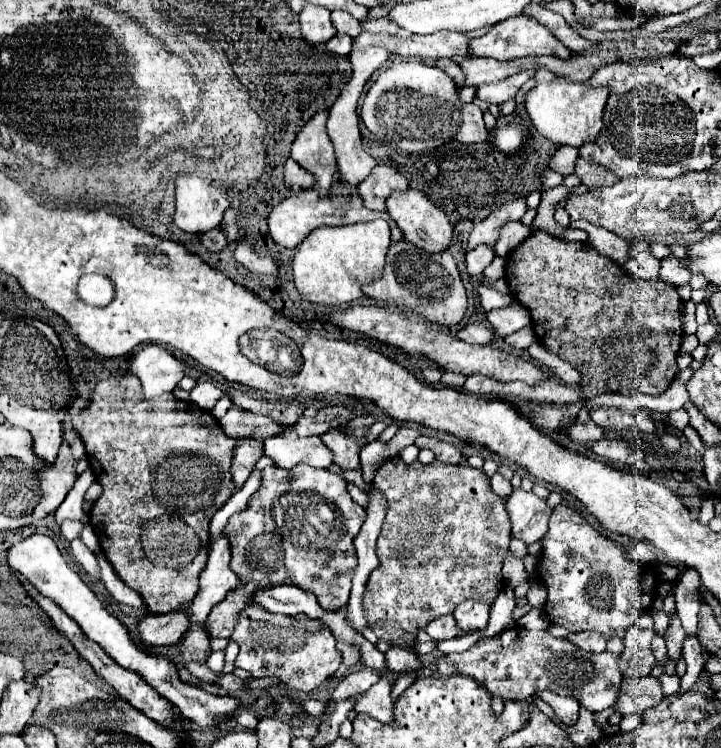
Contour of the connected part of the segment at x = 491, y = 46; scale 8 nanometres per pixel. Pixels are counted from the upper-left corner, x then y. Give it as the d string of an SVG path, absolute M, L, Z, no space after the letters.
M524 15L510 17L506 21L496 23L486 35L472 39L468 49L470 49L470 57L492 57L498 61L512 61L526 55L554 55L560 59L570 57L570 49L562 41L558 41L544 25L536 23L536 19L524 17Z

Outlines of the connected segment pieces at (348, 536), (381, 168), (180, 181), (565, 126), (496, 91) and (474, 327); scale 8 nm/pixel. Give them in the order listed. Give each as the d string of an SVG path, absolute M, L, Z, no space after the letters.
M296 465L290 471L278 467L264 469L260 489L250 497L248 507L240 513L234 513L222 531L222 535L230 543L230 555L232 555L230 569L238 575L240 587L230 591L228 599L214 605L214 609L210 611L204 623L208 635L212 639L230 637L240 611L246 605L250 605L254 593L264 587L296 585L300 589L310 589L318 597L318 603L324 609L346 607L350 597L350 587L352 587L352 575L356 569L354 537L358 535L364 519L366 519L366 511L364 507L352 501L342 475L330 473L328 469L316 469L310 465Z
M376 165L370 177L358 185L358 193L364 199L364 205L380 213L386 211L386 199L394 191L408 191L408 181L390 165Z
M184 175L176 179L174 223L186 233L202 235L220 227L224 211L230 207L220 189L206 179Z
M556 77L552 83L536 85L524 99L526 113L540 135L556 145L582 147L584 143L596 141L602 129L602 111L608 99L606 87L586 87L584 83L574 83L570 79Z
M526 71L526 73L518 73L514 77L508 77L504 81L498 81L498 83L486 83L486 85L480 85L478 87L478 93L476 97L486 101L486 103L494 103L494 105L500 105L508 99L512 99L516 95L516 91L534 75L534 71Z
M470 323L470 325L464 325L458 333L456 333L458 339L470 343L470 345L488 345L490 339L494 337L494 331L490 327L484 327L484 325L478 325L478 323Z

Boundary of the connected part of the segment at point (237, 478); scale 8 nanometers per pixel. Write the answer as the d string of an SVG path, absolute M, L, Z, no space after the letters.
M248 439L248 441L240 441L240 445L234 451L234 461L232 461L232 477L236 487L240 489L248 475L252 473L256 461L262 457L262 443L256 439Z

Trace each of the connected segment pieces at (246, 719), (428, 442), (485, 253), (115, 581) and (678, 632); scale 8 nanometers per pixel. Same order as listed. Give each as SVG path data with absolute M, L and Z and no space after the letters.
M240 709L240 715L236 717L236 721L238 721L238 725L240 725L240 727L250 729L250 731L254 731L254 729L256 729L256 725L258 725L258 719L256 719L256 717L254 717L254 713L250 713L248 709Z
M420 435L414 445L416 445L418 449L424 449L424 447L432 449L434 455L436 455L436 461L446 463L446 465L460 463L460 459L462 459L460 451L458 451L454 445L450 445L450 443L446 443L446 441L440 441L440 439L434 439L434 437L424 437L424 435Z
M478 245L466 253L466 265L470 275L482 275L482 271L492 263L494 259L494 247L490 245Z
M100 559L100 567L102 567L102 583L106 585L106 589L110 591L110 595L118 601L118 603L124 603L124 605L130 605L130 607L136 607L136 609L142 609L146 615L150 615L146 603L142 601L142 597L138 593L134 593L134 589L130 589L124 581L120 581L112 569L112 565L104 559Z
M674 609L672 611L672 617L670 617L670 625L664 633L664 639L666 639L666 649L668 649L668 659L672 663L678 663L678 659L682 657L682 641L688 637L688 633L684 631L680 619L678 619L678 611Z

